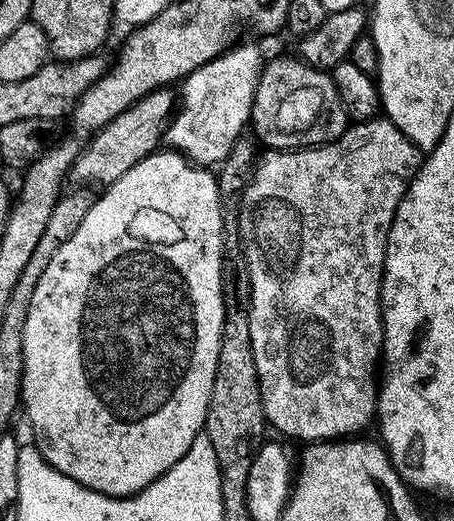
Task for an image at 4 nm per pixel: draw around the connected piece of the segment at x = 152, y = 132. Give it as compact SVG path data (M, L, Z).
M168 89L151 91L141 97L134 106L120 109L113 119L111 116L104 126L83 144L72 165L71 178L76 178L80 183L101 183L101 188L106 189L111 183L118 181L122 173L134 169L138 161L157 150L161 146L164 134L168 132L168 125L174 114L170 92Z

